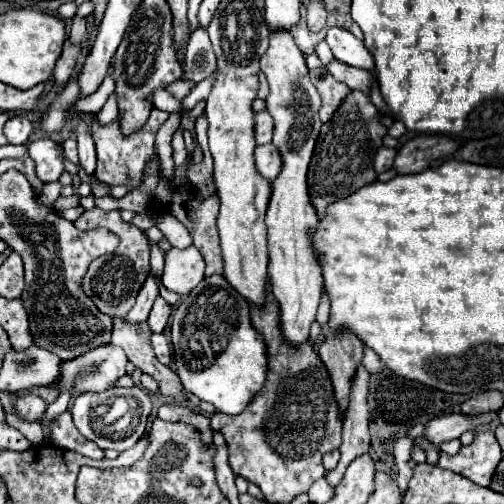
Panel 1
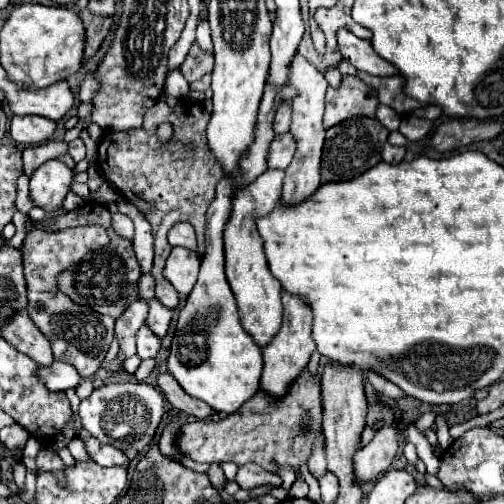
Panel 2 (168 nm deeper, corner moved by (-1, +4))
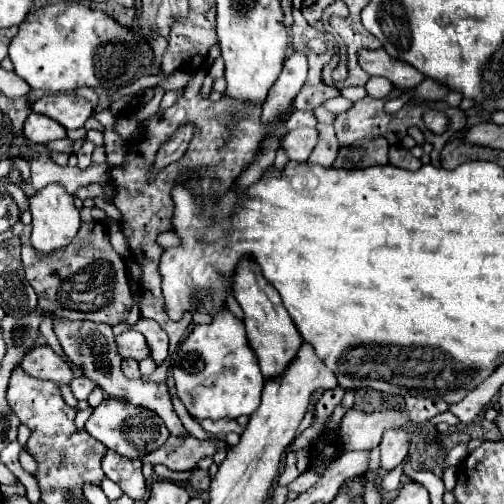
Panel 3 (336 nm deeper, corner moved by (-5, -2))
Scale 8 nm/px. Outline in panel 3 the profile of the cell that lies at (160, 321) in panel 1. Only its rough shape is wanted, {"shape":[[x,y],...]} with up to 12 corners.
{"shape":[[141,318],[133,328],[147,338],[151,358],[167,358],[169,338],[153,320]]}

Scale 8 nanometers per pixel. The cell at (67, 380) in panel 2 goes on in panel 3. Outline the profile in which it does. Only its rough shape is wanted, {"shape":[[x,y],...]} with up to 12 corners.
{"shape":[[75,376],[69,388],[77,400],[87,400],[95,388],[85,376]]}

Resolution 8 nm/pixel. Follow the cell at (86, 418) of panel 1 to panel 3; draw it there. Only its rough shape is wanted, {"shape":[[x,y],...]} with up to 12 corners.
{"shape":[[107,398],[85,430],[125,458],[169,438],[153,410]]}

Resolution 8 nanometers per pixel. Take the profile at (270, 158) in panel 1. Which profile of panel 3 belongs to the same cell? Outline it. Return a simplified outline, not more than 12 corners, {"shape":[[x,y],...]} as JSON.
{"shape":[[297,128],[281,142],[287,158],[307,162],[315,128]]}

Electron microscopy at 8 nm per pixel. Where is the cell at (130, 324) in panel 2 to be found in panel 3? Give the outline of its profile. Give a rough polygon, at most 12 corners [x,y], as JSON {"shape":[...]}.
{"shape":[[125,358],[121,370],[127,378],[141,378],[139,364]]}

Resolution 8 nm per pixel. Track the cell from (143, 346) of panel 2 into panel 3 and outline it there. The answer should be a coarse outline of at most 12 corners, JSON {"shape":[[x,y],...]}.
{"shape":[[137,330],[123,332],[117,350],[123,358],[143,360],[149,356],[149,344]]}

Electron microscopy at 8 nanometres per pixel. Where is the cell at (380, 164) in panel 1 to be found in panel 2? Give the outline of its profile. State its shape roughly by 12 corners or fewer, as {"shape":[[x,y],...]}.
{"shape":[[385,144],[383,162],[399,164],[405,158],[405,148]]}

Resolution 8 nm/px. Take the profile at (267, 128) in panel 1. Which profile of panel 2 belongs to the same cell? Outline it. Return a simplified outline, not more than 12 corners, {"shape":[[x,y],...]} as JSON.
{"shape":[[283,102],[275,114],[275,132],[285,134],[291,126],[291,104]]}

